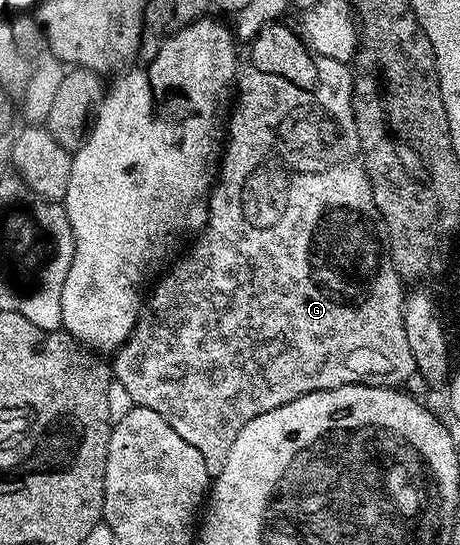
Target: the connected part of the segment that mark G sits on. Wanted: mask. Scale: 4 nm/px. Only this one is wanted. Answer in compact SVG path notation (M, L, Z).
M273 24L266 26L256 37L258 46L254 49L254 60L262 70L270 70L270 72L282 72L288 78L296 80L298 84L312 84L316 86L316 108L250 108L250 100L244 100L244 94L236 94L234 104L234 115L231 116L230 122L228 118L228 137L224 142L224 153L220 158L220 169L216 174L216 181L213 183L212 189L208 195L208 209L206 212L206 227L193 239L192 245L185 251L184 256L179 257L157 279L156 285L149 291L148 301L145 303L144 309L138 319L137 325L134 326L133 333L130 334L129 340L125 342L121 348L113 355L112 374L113 377L120 383L124 384L124 392L128 392L131 403L134 406L143 406L144 408L152 408L152 412L164 416L164 420L168 420L168 424L172 424L172 429L183 440L188 440L188 444L192 444L192 448L196 448L196 452L200 452L200 456L204 456L204 468L208 468L210 475L216 475L224 472L224 460L228 460L228 452L232 452L232 440L236 440L236 436L240 436L240 428L244 428L244 424L248 424L248 420L256 420L256 416L264 416L264 412L272 412L272 408L280 408L284 404L288 404L292 400L296 400L305 394L312 392L320 392L321 390L335 390L341 386L389 386L391 388L401 387L401 382L406 382L410 377L415 377L414 361L412 360L412 348L408 348L408 335L404 332L404 312L402 304L404 301L404 280L396 272L394 260L390 252L390 236L386 232L386 222L382 219L382 213L378 210L372 192L372 184L370 178L366 174L366 164L362 160L363 147L360 145L358 137L358 126L356 116L354 115L354 76L351 67L347 63L340 60L332 60L328 56L320 56L314 62L311 58L306 58L306 68L304 62L300 66L298 56L304 56L300 52L300 44L303 41L297 33L293 34L288 27L283 24Z

